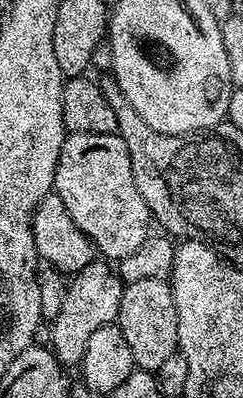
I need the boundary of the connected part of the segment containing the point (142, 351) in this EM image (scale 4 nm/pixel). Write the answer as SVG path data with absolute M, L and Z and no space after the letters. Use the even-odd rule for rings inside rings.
M142 279L124 284L117 324L121 335L125 335L125 343L129 343L136 366L143 371L159 369L179 347L177 307L173 303L170 284L163 279Z

